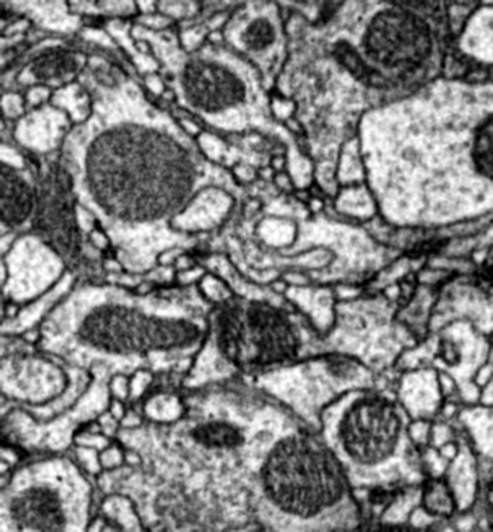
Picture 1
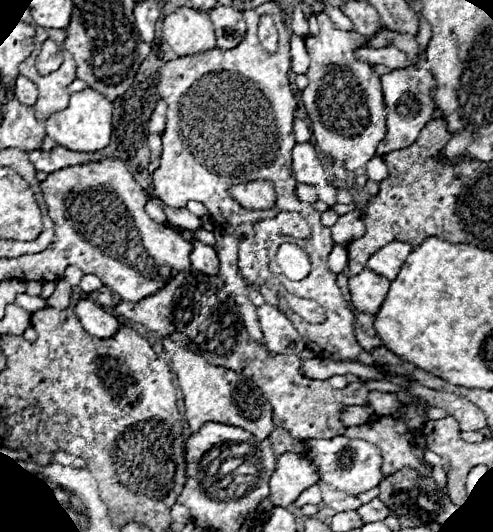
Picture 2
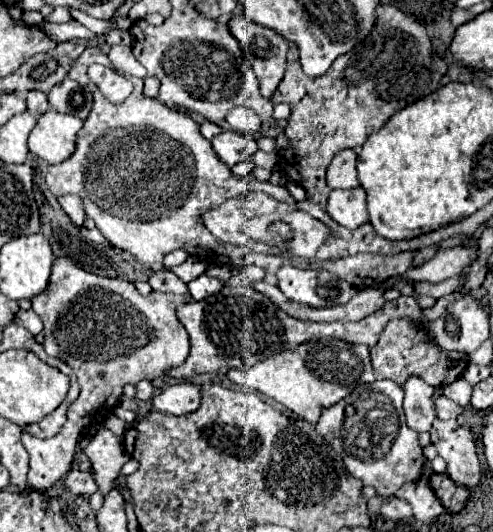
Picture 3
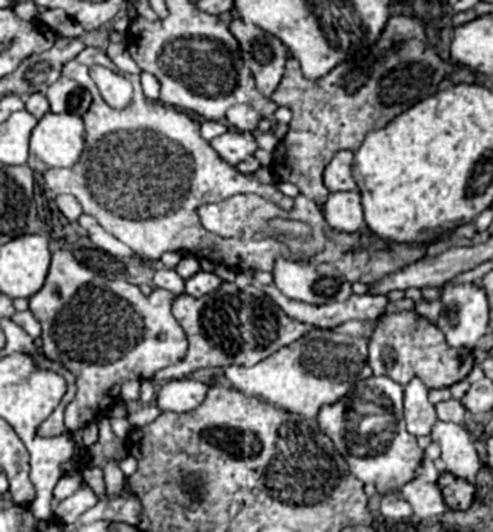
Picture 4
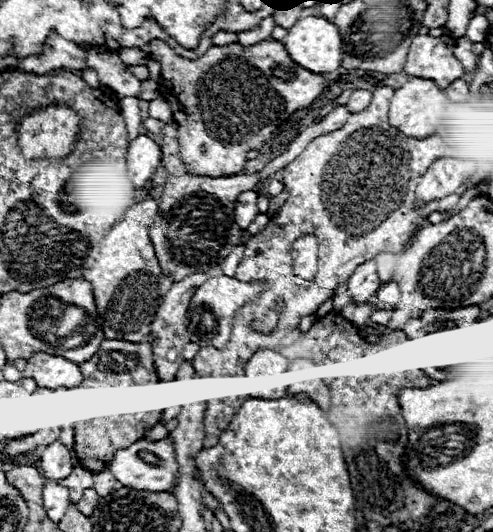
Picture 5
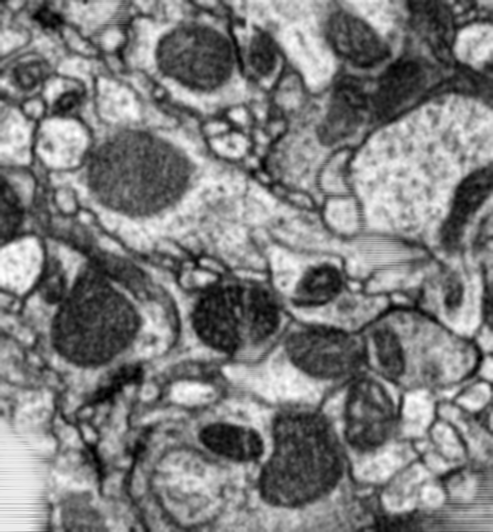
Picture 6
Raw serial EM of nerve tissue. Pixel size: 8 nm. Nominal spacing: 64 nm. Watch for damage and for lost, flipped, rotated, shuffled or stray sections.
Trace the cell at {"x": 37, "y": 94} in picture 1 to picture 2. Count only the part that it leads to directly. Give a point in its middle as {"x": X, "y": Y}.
{"x": 203, "y": 0}

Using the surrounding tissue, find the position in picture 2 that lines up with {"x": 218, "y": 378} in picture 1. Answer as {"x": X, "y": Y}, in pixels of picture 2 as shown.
{"x": 151, "y": 330}

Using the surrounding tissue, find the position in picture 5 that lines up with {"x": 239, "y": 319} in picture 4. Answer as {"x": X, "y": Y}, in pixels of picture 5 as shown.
{"x": 196, "y": 232}

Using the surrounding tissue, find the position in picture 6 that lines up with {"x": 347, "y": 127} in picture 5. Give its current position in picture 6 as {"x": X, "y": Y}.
{"x": 92, "y": 207}

